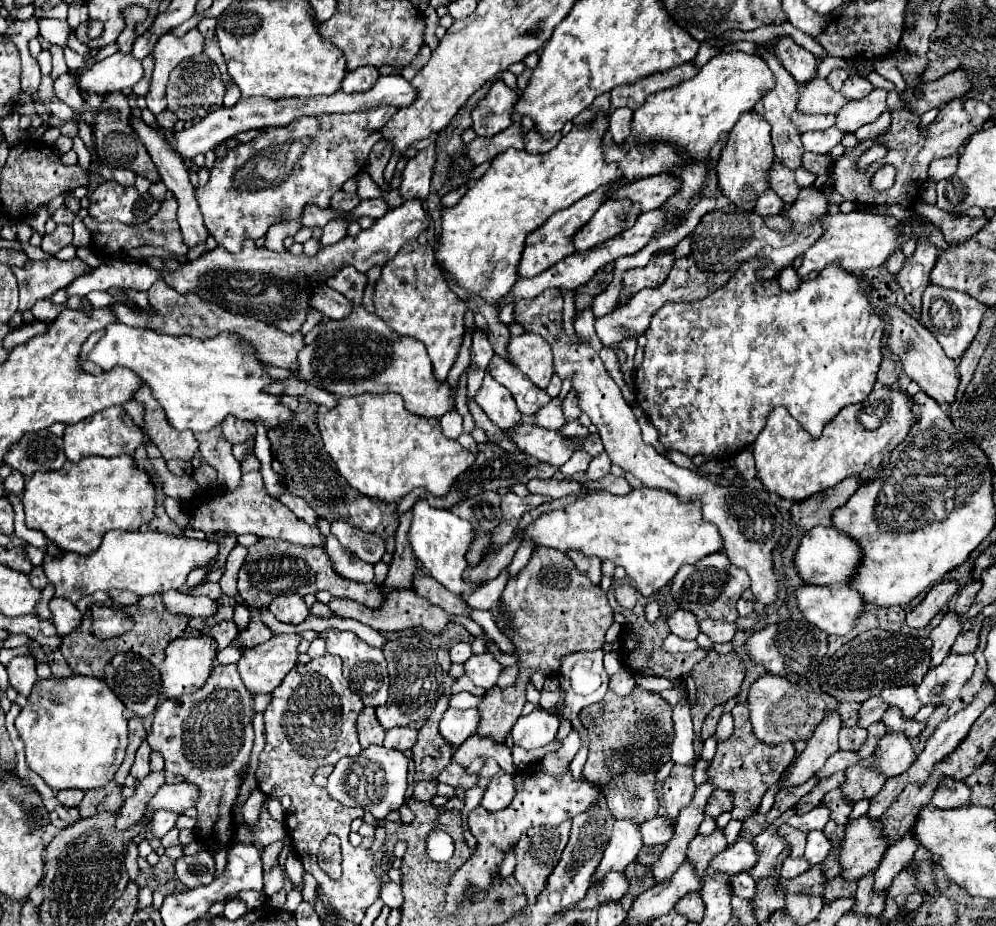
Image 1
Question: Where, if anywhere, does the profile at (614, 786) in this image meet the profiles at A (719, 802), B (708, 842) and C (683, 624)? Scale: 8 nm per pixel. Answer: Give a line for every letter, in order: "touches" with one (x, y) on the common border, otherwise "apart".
A: apart
B: apart
C: apart

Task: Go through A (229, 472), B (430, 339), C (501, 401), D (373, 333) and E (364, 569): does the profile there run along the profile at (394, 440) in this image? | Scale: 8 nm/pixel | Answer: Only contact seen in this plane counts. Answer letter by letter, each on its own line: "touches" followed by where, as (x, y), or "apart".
A: apart
B: apart
C: apart
D: touches (394, 393)
E: apart

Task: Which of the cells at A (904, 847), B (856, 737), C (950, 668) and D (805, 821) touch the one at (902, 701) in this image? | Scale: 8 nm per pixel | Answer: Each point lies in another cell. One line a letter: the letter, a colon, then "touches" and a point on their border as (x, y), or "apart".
A: apart
B: apart
C: touches (918, 696)
D: apart

